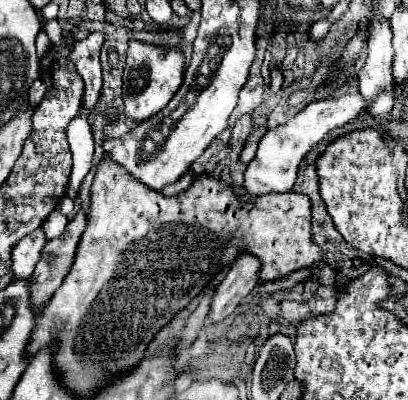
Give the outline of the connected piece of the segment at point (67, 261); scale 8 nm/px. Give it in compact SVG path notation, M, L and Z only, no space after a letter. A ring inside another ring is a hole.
M80 211L74 217L74 221L68 223L66 231L60 237L44 245L42 259L38 261L30 277L30 305L34 311L38 311L42 305L50 301L54 291L60 287L62 279L68 275L74 263L76 245L84 229L86 229L86 215L84 211Z

